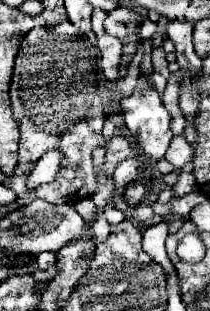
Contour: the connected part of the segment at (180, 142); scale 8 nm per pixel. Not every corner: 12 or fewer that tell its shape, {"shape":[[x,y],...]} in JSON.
{"shape":[[173,136],[165,160],[183,168],[191,158],[187,140]]}

